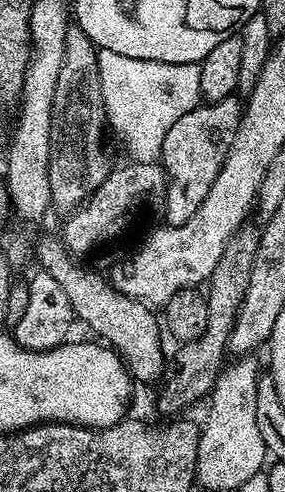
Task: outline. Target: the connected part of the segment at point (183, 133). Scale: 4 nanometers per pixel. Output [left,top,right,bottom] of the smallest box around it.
[161,95,245,225]

